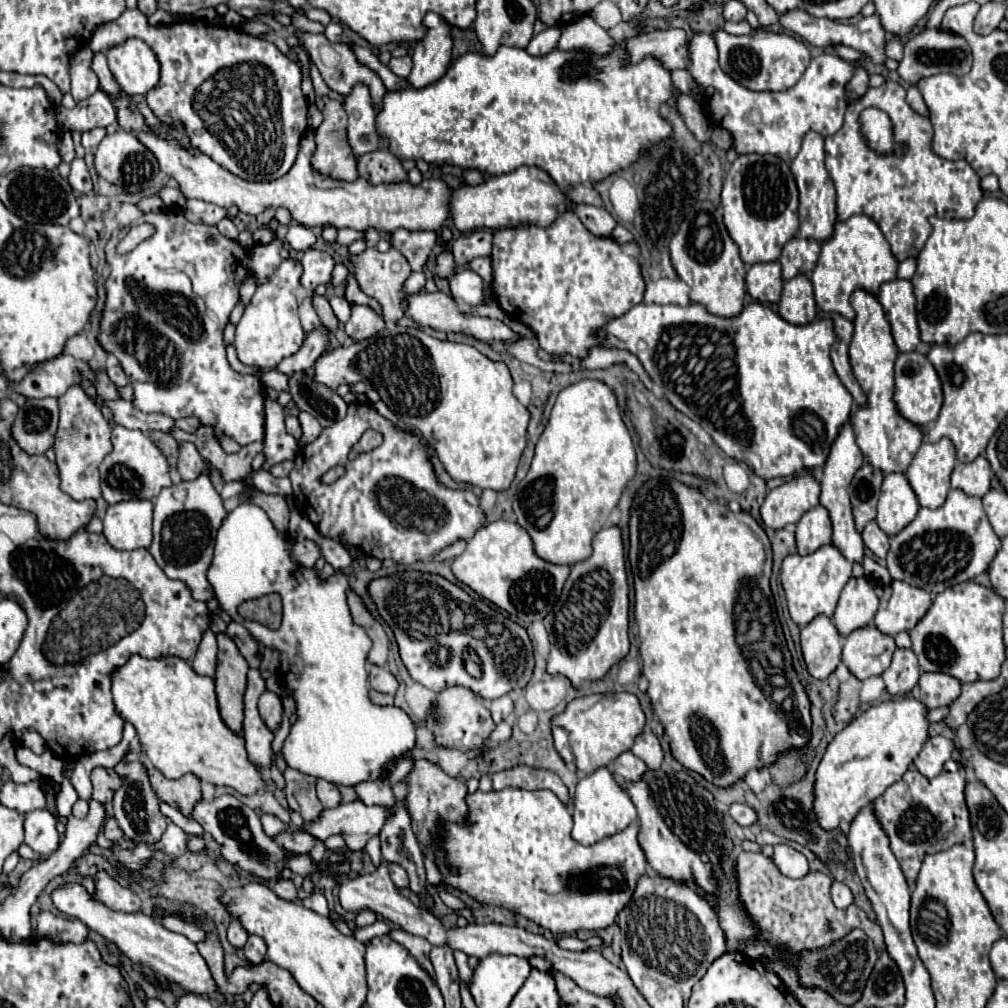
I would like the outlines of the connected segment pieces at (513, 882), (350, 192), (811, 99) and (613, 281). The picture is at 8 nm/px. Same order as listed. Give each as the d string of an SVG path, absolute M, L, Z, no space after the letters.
M512 787L490 793L476 791L466 797L466 803L470 807L470 825L444 825L442 847L448 851L448 869L444 869L446 885L468 893L478 903L512 909L552 933L574 933L578 929L598 931L612 925L618 911L632 899L640 875L648 873L646 855L638 843L638 823L584 847L572 839L572 817L552 791L522 791Z
M308 129L298 151L298 159L292 169L276 179L276 181L262 181L262 183L248 183L230 171L222 169L214 163L208 155L186 151L186 147L178 147L178 143L170 143L166 135L154 135L152 131L140 131L138 141L148 147L160 163L160 169L174 177L180 185L180 191L188 199L202 199L224 209L236 205L242 213L260 215L268 207L286 207L292 213L292 219L304 227L324 227L334 225L336 229L350 227L356 231L376 229L380 233L394 231L394 229L408 229L408 231L438 231L444 219L448 217L448 199L450 189L440 179L424 179L418 187L410 181L398 183L380 183L372 185L364 177L356 181L340 181L332 179L330 175L322 175L312 167L312 155L316 151L314 145L314 131Z
M694 33L694 37L690 39L690 59L692 59L692 67L688 71L694 77L694 81L700 83L704 89L704 95L706 95L704 105L710 111L712 121L732 133L734 149L738 153L758 153L758 155L768 153L768 155L778 155L784 161L792 161L800 151L800 141L806 135L806 131L816 131L822 137L828 137L828 135L834 135L844 125L844 113L848 107L844 87L850 81L850 77L854 75L856 67L852 63L840 59L838 55L826 53L826 55L814 57L812 63L808 65L808 69L804 71L802 79L792 89L780 91L780 93L774 93L774 91L754 93L754 91L738 85L734 79L730 79L718 65L718 47L716 47L712 35Z
M562 213L548 227L522 225L494 231L492 247L492 271L494 271L494 295L500 309L514 321L524 323L534 331L540 347L554 359L572 355L582 359L588 347L600 345L600 337L594 337L594 329L600 329L610 319L624 315L638 305L644 295L644 279L638 263L640 249L636 243L616 243L610 237L592 235L576 213Z

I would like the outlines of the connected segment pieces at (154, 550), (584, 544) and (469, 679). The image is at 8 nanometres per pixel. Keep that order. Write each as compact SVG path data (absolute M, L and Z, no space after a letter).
M202 473L194 481L180 481L160 491L154 503L154 541L150 553L160 569L170 577L188 585L190 593L198 601L208 601L214 591L206 579L206 569L212 561L214 537L224 521L226 511L218 491L212 487L208 473Z
M580 381L560 391L550 421L536 443L536 453L528 475L520 481L514 499L514 515L520 527L528 531L534 551L548 563L568 565L588 559L592 553L592 537L604 527L608 515L618 505L626 483L636 473L636 451L632 437L620 417L616 397L602 381Z
M406 571L392 577L374 579L370 583L370 595L382 615L382 619L392 627L394 637L400 647L400 657L414 681L422 683L432 691L442 691L442 687L470 687L480 699L492 701L514 689L526 687L534 669L532 643L526 629L510 621L492 603L468 595L458 585L446 581L440 575Z

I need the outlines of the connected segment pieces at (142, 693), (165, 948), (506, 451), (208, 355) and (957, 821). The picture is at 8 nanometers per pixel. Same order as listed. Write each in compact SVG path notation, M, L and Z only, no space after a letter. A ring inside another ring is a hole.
M140 655L130 657L130 661L114 673L112 693L116 711L122 719L130 721L136 727L138 739L146 757L160 769L168 779L180 779L186 773L194 773L200 781L212 785L226 785L236 789L240 795L252 795L260 789L266 789L268 783L262 779L258 765L248 759L244 737L226 727L218 711L218 699L214 691L214 681L192 671L192 667L180 657L162 657L162 659L144 659Z
M66 883L60 885L52 891L52 903L66 915L80 919L82 923L86 923L92 931L100 933L102 937L114 941L118 945L118 949L134 963L142 963L144 967L150 967L156 975L166 977L170 981L174 981L176 985L192 991L192 993L200 993L200 995L208 995L210 999L216 999L218 1003L224 1001L224 997L218 993L214 979L210 977L210 971L206 967L206 961L202 959L202 955L198 953L196 945L192 941L188 941L184 935L172 933L166 927L162 927L160 923L154 921L154 917L148 917L144 913L122 913L122 911L112 911L108 909L104 903L98 903L98 899L94 899L84 885L80 883Z
M398 325L398 335L378 333L348 347L326 351L314 363L314 381L330 387L332 391L336 391L342 383L370 383L400 421L422 433L454 481L494 491L504 491L514 481L522 451L526 447L526 427L530 413L512 393L514 383L506 363L490 361L476 347L440 341L426 335L418 327Z
M180 209L162 211L162 213L144 213L136 223L152 223L152 225L156 227L156 233L154 233L150 239L142 241L138 247L134 247L130 253L124 253L124 255L120 255L120 253L116 251L116 243L118 243L120 239L126 237L126 233L130 231L130 227L120 229L120 233L118 233L116 237L112 235L112 239L108 241L108 245L106 245L106 261L108 261L108 265L110 265L110 277L106 279L106 295L108 295L108 297L106 297L106 309L104 309L104 313L102 313L100 337L98 337L100 345L102 345L106 351L110 351L112 355L116 355L118 361L122 363L122 369L124 369L124 373L128 375L128 379L130 379L130 383L132 383L132 387L134 387L134 407L138 407L138 409L144 411L144 413L154 413L154 411L156 411L156 413L164 413L164 415L170 415L172 419L180 419L180 417L198 417L200 423L212 425L218 437L220 437L220 435L230 435L230 437L236 439L240 445L248 445L248 443L254 443L254 441L262 441L262 439L264 439L264 387L262 387L262 383L260 383L258 377L236 373L236 371L230 367L230 363L228 363L228 359L226 359L226 345L224 345L222 335L224 335L224 327L226 327L226 323L228 323L228 319L230 319L230 311L232 311L234 305L238 303L238 297L240 297L240 295L238 295L238 287L240 287L240 283L242 283L248 275L256 275L256 277L260 277L260 283L264 283L264 281L268 279L268 275L272 275L274 269L276 269L276 267L280 265L280 261L282 261L282 259L280 259L280 253L278 253L280 247L282 247L282 241L274 239L274 241L268 243L268 245L254 245L254 247L252 247L252 253L250 253L248 249L240 247L238 241L232 241L232 239L222 237L220 231L218 231L216 227L208 227L208 225L200 225L200 223L190 223L190 221L182 215ZM150 347L162 347L162 349L168 347L168 351L164 351L162 355L158 353L158 359L156 359L156 363L154 363L154 359L150 357Z
M958 769L954 773L944 771L934 779L926 779L918 771L906 771L906 775L898 783L894 783L882 797L874 801L874 815L878 823L882 823L882 829L890 839L890 849L894 851L910 887L914 887L922 859L926 855L946 851L958 843L968 845L972 841L964 789L964 769Z

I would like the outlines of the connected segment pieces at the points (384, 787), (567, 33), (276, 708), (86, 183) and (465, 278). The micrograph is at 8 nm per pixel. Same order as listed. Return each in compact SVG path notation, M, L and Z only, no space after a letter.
M382 779L372 781L372 783L360 783L354 789L356 789L360 801L366 805L396 805L390 785L382 783Z
M582 17L570 25L562 27L562 35L558 41L558 49L572 51L572 49L588 49L592 53L604 55L614 47L614 39L602 29L592 17Z
M264 691L260 701L258 701L258 711L260 711L260 717L266 723L266 727L272 733L276 733L278 727L280 727L280 721L282 721L282 701L280 701L280 697L276 693Z
M76 157L70 167L72 169L70 169L70 175L68 175L68 183L72 185L74 191L80 191L80 193L86 193L88 195L90 189L92 189L92 179L90 179L90 173L86 169L84 159Z
M464 269L464 271L456 271L450 277L450 293L456 299L464 299L468 305L480 305L486 301L486 293L484 293L484 283L480 279L478 273Z

